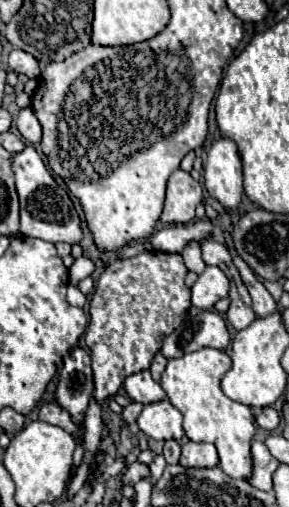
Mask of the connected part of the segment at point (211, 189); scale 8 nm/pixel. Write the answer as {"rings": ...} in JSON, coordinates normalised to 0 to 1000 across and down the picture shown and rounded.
{"rings":[[[758,272],[716,300],[716,320],[702,323],[709,375],[737,394],[751,394],[779,414],[820,414],[841,387],[841,339],[834,339],[834,308],[820,300],[813,280],[785,272]]]}

